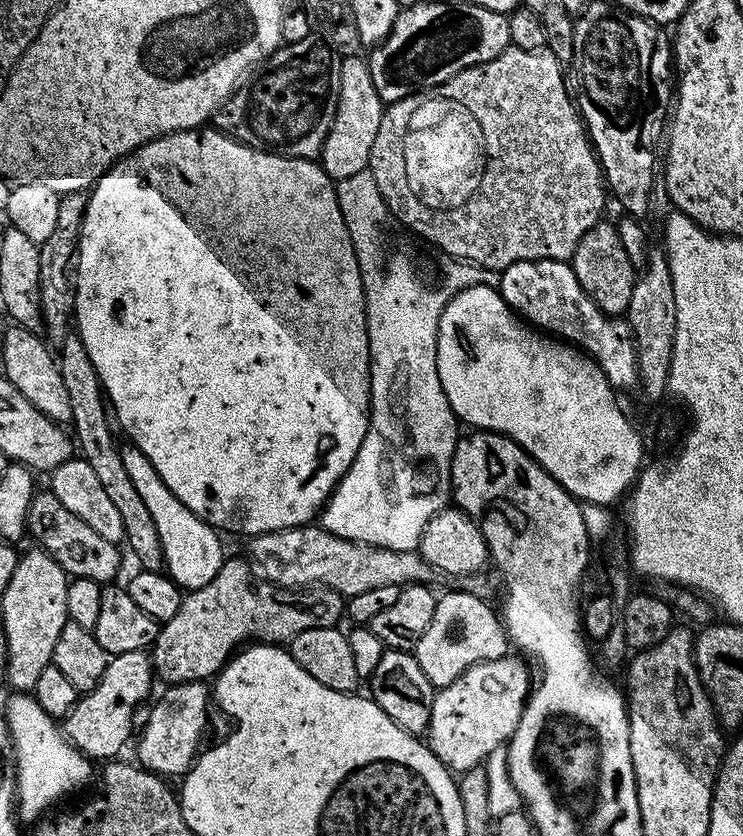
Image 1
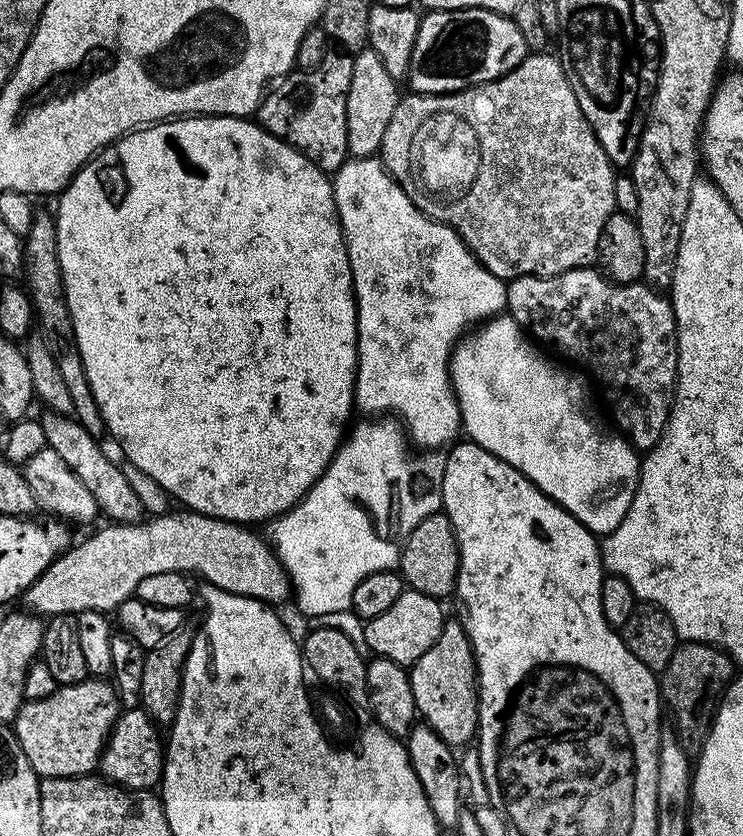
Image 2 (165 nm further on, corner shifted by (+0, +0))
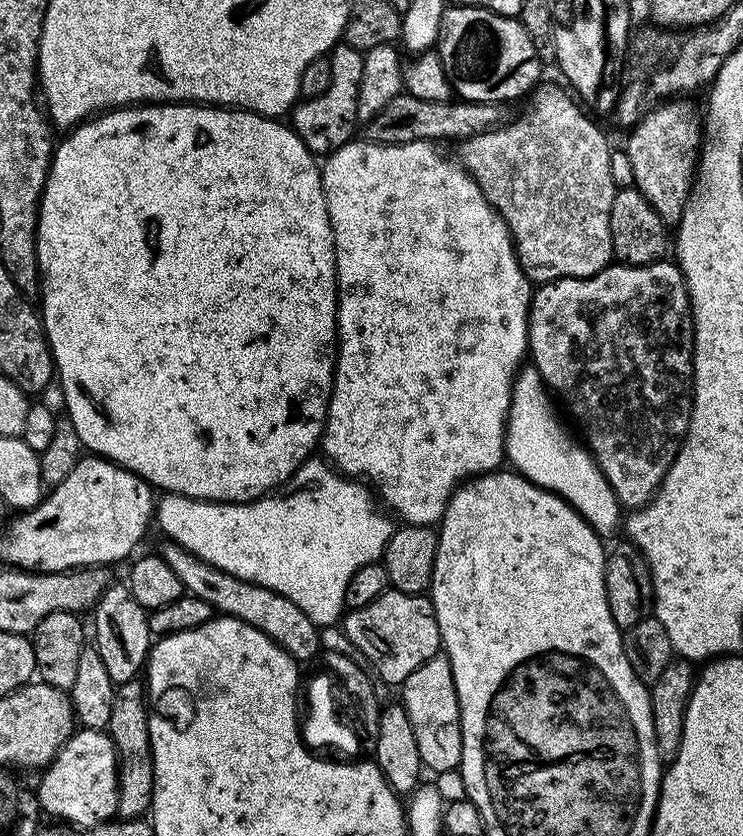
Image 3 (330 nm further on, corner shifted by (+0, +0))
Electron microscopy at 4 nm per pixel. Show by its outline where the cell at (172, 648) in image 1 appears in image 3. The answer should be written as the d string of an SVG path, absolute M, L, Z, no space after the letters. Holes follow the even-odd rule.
M139 679L119 685L114 694L114 710L110 710L110 722L106 729L112 737L116 754L120 757L120 787L118 788L117 813L123 819L135 820L143 817L152 807L152 750L149 748L148 706L146 688Z

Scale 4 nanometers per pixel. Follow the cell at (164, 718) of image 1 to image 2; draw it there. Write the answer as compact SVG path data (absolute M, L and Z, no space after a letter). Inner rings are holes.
M143 707L129 708L116 717L111 732L100 756L99 771L111 783L133 790L152 790L159 785L164 771L164 753L162 736L156 733L157 725Z

